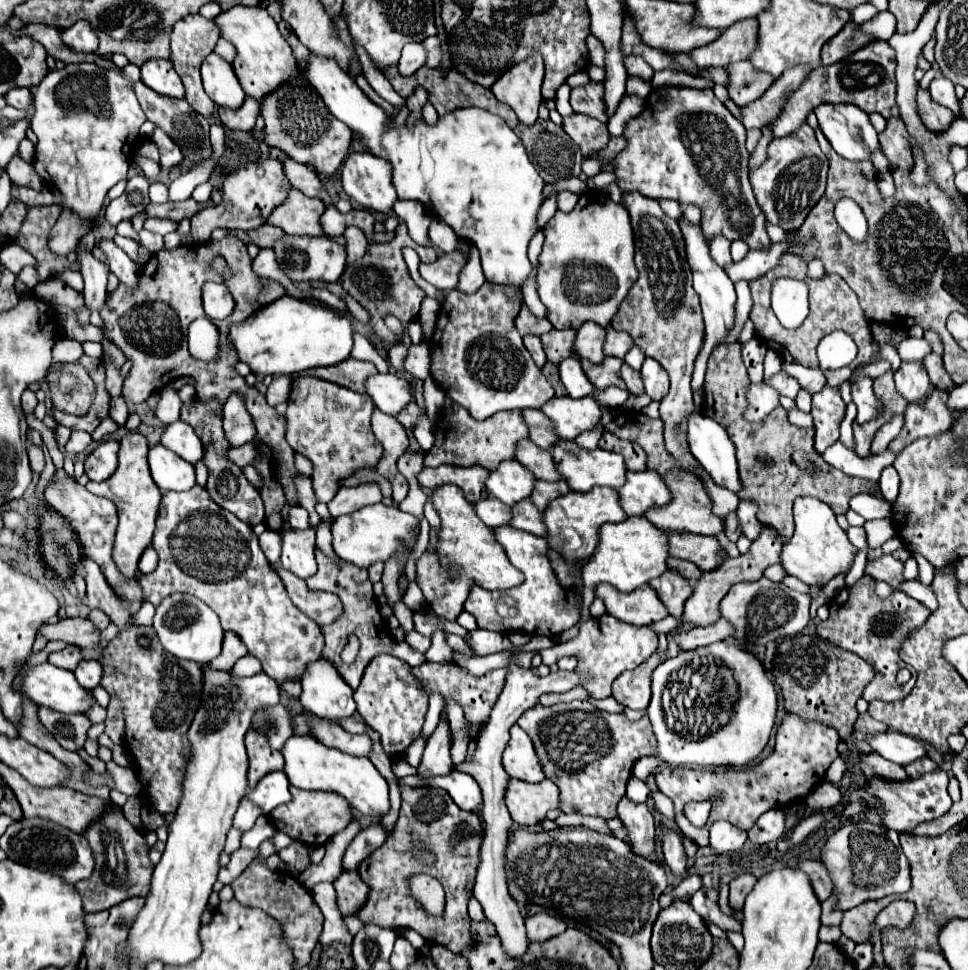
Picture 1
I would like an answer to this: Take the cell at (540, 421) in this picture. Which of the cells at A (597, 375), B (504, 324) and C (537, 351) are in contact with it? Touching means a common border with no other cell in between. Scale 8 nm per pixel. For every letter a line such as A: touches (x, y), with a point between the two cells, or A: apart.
A: apart
B: touches (531, 408)
C: apart

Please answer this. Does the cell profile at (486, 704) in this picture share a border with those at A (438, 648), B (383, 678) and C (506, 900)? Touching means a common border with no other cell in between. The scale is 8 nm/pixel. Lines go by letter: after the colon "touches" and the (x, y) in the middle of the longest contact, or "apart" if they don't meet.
A: touches (438, 663)
B: touches (419, 681)
C: touches (495, 704)

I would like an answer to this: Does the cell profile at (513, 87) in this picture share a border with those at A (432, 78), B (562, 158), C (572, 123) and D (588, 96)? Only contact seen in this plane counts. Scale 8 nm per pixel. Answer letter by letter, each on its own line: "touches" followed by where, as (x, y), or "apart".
A: touches (505, 103)
B: touches (528, 124)
C: apart
D: apart

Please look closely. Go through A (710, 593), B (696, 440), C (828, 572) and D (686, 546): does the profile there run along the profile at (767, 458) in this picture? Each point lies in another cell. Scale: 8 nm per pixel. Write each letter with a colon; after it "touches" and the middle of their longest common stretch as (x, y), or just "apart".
A: touches (772, 526)
B: touches (733, 443)
C: touches (813, 497)
D: apart

